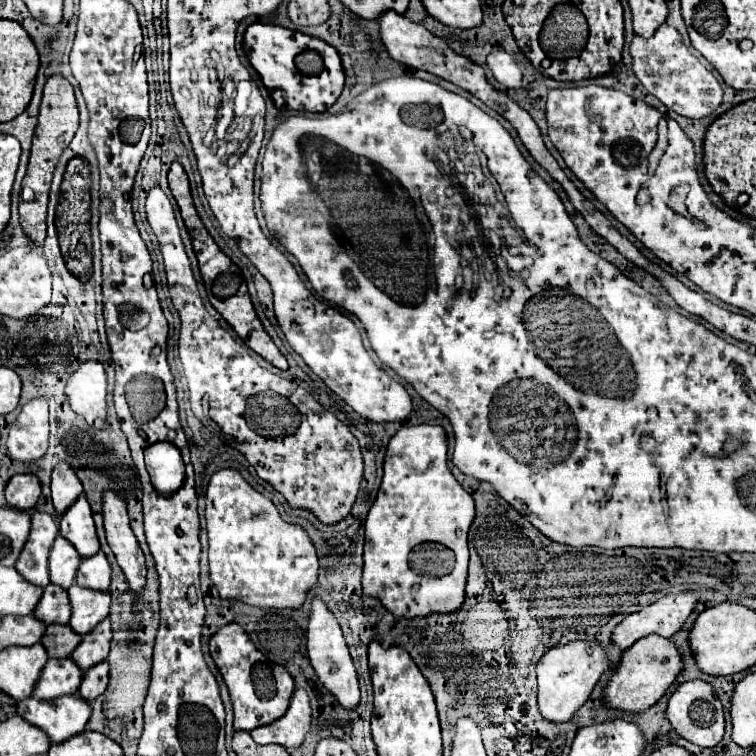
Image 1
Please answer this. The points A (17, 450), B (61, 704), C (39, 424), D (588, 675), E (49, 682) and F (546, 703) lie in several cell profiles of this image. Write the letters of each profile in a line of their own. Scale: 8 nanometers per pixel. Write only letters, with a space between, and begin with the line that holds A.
A C
B
D F
E

